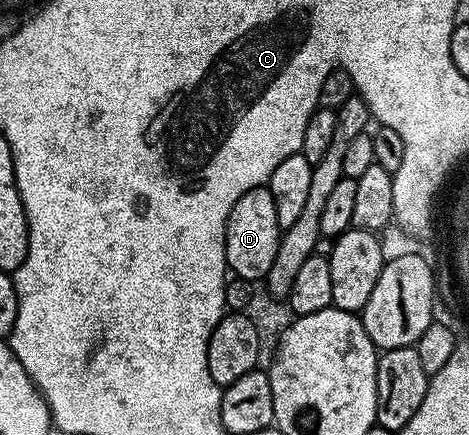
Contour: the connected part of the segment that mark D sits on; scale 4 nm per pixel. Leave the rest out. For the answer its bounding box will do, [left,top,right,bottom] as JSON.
[226,186,282,281]

